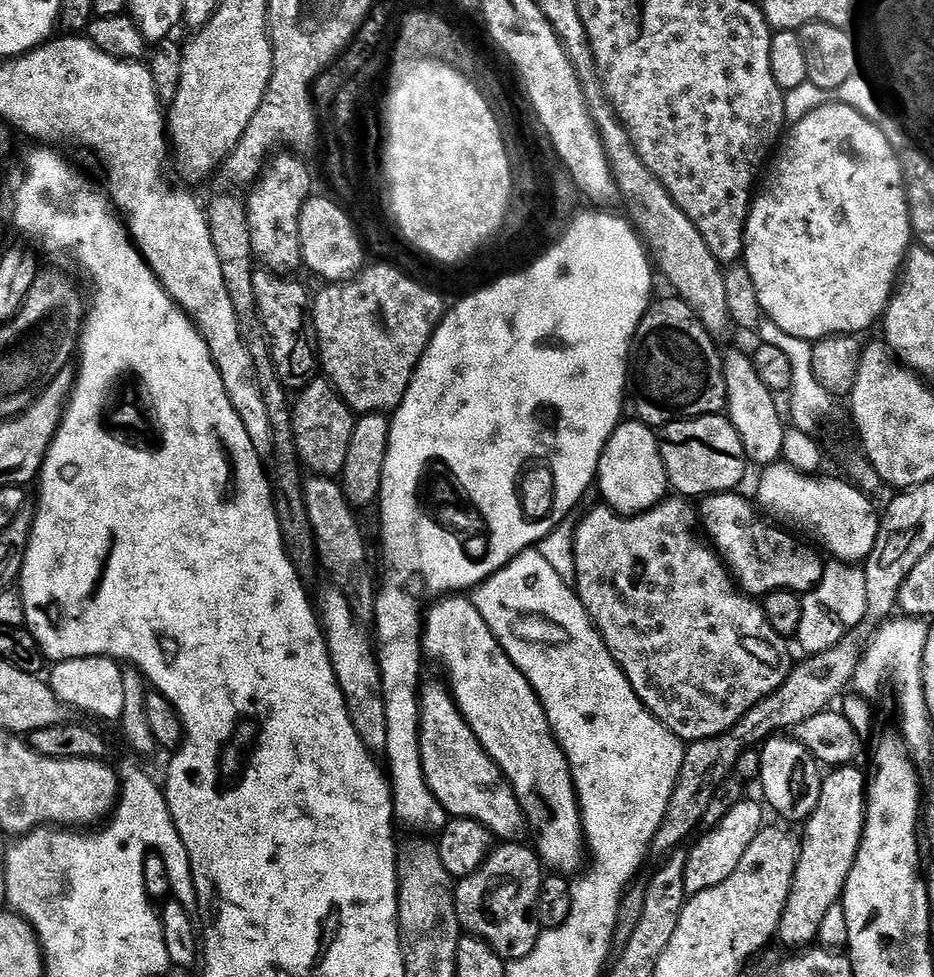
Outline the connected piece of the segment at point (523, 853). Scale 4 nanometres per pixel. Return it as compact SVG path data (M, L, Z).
M504 842L501 843L499 846L500 849L497 850L496 853L494 851L487 857L484 863L481 865L476 872L473 872L472 875L468 875L463 877L459 881L458 884L458 892L461 897L464 896L480 896L480 908L484 911L484 932L483 935L486 937L489 944L497 945L500 949L500 955L505 958L511 958L513 961L522 959L524 956L530 954L535 946L536 943L539 942L540 937L542 935L542 927L540 928L540 920L536 917L536 907L541 907L542 904L542 897L544 895L544 886L546 883L546 868L545 865L542 863L541 857L538 855L537 849L535 847L527 848L527 843L524 842Z

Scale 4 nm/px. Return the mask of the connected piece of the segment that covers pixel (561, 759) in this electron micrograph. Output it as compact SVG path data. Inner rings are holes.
M452 594L447 598L440 598L435 601L436 604L429 610L428 616L426 612L426 623L422 628L422 648L426 653L429 661L437 660L444 667L444 672L448 675L448 684L452 687L450 693L451 699L454 701L457 708L460 709L460 714L463 716L472 733L480 739L480 745L484 747L489 754L492 755L496 765L504 771L504 775L512 781L513 788L516 789L516 795L520 797L527 815L534 821L534 832L540 835L540 844L538 843L538 852L542 857L545 865L551 864L576 864L580 860L580 855L585 855L586 852L586 837L584 834L584 826L580 818L580 805L576 799L576 789L572 778L572 767L568 764L567 758L564 757L564 752L560 749L560 744L556 740L556 733L552 731L552 723L548 721L546 710L542 706L542 702L538 698L538 694L533 690L530 682L522 674L522 670L518 670L518 666L514 666L514 662L508 657L505 645L498 637L493 634L492 627L486 622L486 618L476 609L475 603L471 599L467 600L467 595Z

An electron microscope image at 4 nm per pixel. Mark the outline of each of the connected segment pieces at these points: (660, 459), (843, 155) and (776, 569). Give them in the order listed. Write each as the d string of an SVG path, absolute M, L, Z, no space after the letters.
M631 419L617 424L616 432L608 439L608 446L600 459L598 473L598 488L600 484L601 494L608 499L605 500L607 507L621 516L639 516L642 512L649 512L670 492L661 437L639 419Z
M826 102L808 114L806 118L791 125L790 131L783 137L782 143L771 161L767 176L768 185L765 188L763 185L759 189L758 195L753 199L752 210L748 213L748 225L744 231L744 255L742 257L743 267L748 268L750 276L754 278L763 315L771 323L778 325L786 334L809 342L825 340L828 336L864 334L864 331L875 320L877 323L888 311L888 301L892 298L898 277L904 267L904 261L914 244L903 166L898 152L891 148L890 142L885 134L882 134L879 126L866 119L857 109L846 104Z
M735 491L722 492L706 500L708 520L716 527L715 547L722 553L735 579L740 582L748 580L746 588L752 594L785 590L807 594L817 588L826 562L811 548L812 544L767 519L760 520L761 513L752 504L753 509L748 505L747 498L736 495L740 494Z

